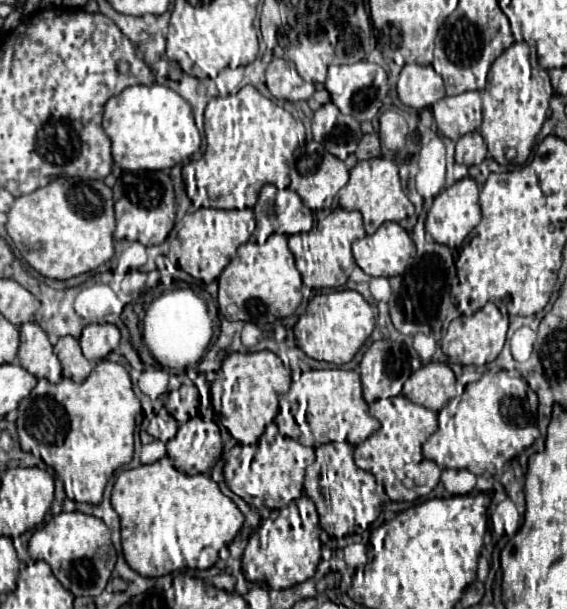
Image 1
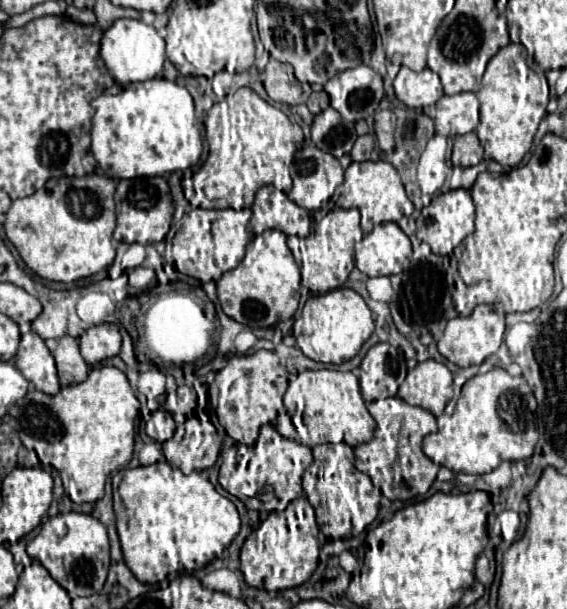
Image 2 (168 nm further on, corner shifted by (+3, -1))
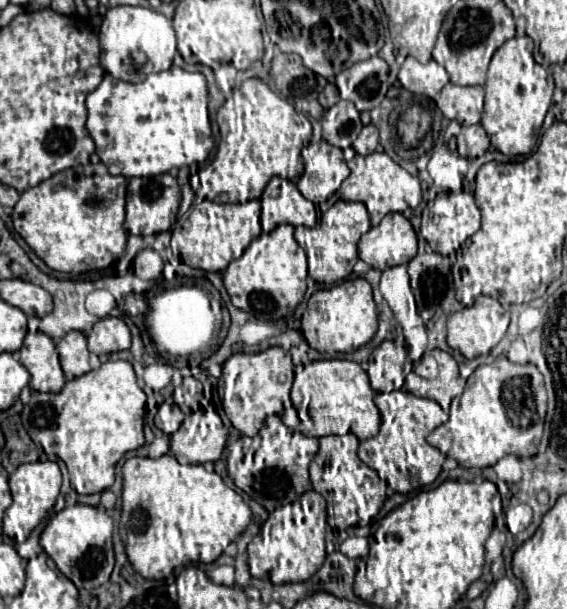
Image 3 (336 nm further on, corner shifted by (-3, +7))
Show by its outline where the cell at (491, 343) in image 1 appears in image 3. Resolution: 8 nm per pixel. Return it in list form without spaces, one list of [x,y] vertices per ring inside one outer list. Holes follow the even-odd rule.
[[[479,296],[473,306],[463,308],[455,314],[449,316],[447,320],[447,344],[453,350],[459,350],[465,358],[477,358],[485,356],[495,348],[501,338],[505,336],[509,326],[509,312],[499,304],[499,300],[489,298],[489,296]]]

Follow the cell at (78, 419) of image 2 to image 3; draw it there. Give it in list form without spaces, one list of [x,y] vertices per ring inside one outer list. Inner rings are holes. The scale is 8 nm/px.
[[[109,360],[97,370],[85,376],[73,378],[61,392],[31,392],[29,404],[21,412],[21,422],[33,442],[39,442],[47,456],[59,456],[69,470],[71,486],[83,494],[95,494],[107,490],[115,480],[115,464],[129,452],[145,444],[143,416],[146,413],[146,395],[133,372],[133,366],[125,360]]]

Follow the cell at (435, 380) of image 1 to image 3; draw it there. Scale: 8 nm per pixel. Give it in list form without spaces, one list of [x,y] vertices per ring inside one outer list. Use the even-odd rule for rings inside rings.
[[[433,350],[431,356],[439,364],[439,376],[437,378],[421,378],[412,371],[406,378],[402,390],[407,390],[419,398],[431,398],[435,400],[445,412],[449,412],[449,404],[455,396],[461,396],[465,382],[461,382],[457,362],[451,354],[443,350]]]

